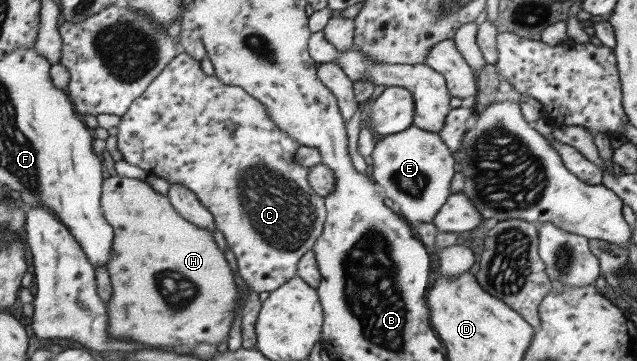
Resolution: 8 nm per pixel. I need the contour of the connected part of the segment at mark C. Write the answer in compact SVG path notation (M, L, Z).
M185 52L177 54L157 73L157 76L145 87L144 92L128 107L120 123L117 124L116 150L121 153L121 160L133 164L144 170L147 175L156 176L168 184L182 184L193 192L197 200L211 213L214 226L221 232L226 246L233 252L236 260L236 272L253 292L271 292L281 286L286 280L296 276L296 264L300 256L307 252L322 231L322 224L326 217L324 198L315 194L306 181L308 167L297 164L294 154L299 144L279 130L267 116L261 102L252 98L238 86L223 84L214 74L207 76L197 60Z

